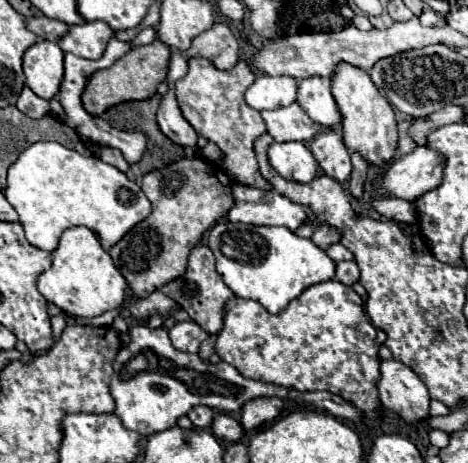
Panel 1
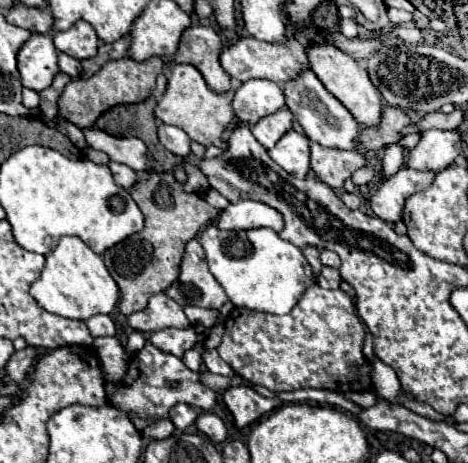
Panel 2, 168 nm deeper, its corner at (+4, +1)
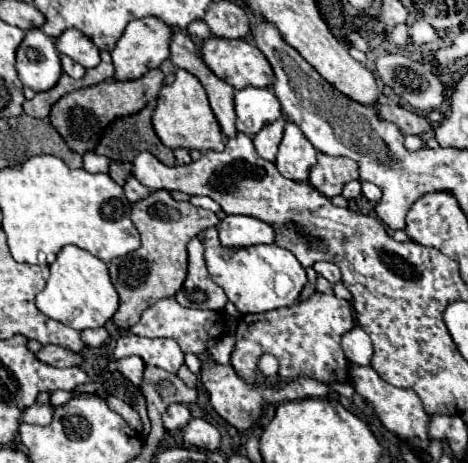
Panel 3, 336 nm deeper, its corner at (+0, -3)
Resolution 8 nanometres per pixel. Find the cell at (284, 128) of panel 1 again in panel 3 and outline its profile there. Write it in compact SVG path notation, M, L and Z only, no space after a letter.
M281 117L281 119L277 119L275 123L265 125L259 133L255 133L255 137L253 137L255 149L257 149L257 153L259 153L265 161L275 163L277 147L279 147L281 137L283 137L283 125L285 125L285 119Z

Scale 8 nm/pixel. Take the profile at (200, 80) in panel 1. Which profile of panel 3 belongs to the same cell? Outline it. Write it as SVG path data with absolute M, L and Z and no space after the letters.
M177 69L175 71L175 83L165 85L159 95L157 95L157 107L153 113L153 129L161 143L169 149L199 149L201 153L213 149L213 151L223 151L225 147L225 137L221 133L221 127L209 107L207 93L199 79L191 75L189 71Z

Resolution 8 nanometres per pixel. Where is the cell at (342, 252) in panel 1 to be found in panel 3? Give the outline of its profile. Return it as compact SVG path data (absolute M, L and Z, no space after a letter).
M319 261L313 265L313 269L317 271L319 277L325 277L329 283L339 283L341 281L341 271L337 265L327 263L327 261Z

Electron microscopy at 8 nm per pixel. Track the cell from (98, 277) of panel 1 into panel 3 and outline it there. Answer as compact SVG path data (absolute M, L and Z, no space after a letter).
M67 245L59 251L55 263L51 263L51 275L45 289L37 295L37 307L47 317L57 319L77 331L103 327L119 307L119 295L109 279L107 265L93 257L89 251L75 245Z

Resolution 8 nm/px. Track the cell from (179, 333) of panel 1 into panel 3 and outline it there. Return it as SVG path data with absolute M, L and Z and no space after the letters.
M127 333L117 339L117 347L113 351L115 359L137 355L145 361L145 365L161 367L169 373L177 373L183 365L183 351L173 339L149 339Z

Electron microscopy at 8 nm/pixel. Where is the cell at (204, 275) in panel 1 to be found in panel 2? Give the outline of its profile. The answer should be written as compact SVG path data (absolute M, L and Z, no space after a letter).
M191 239L185 247L181 275L165 291L167 297L175 299L181 307L197 305L203 309L221 309L227 303L223 287L209 273L205 251L197 239Z

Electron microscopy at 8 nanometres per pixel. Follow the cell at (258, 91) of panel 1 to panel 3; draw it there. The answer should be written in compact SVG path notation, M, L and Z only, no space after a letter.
M245 87L235 91L235 113L237 131L255 135L259 129L281 117L281 105L271 89Z

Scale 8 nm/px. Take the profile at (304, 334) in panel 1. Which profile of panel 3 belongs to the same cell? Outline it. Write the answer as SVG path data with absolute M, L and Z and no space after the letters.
M313 293L307 301L297 301L291 307L243 315L237 325L237 345L231 353L231 365L249 383L259 383L257 361L261 355L275 355L279 361L279 377L313 377L323 383L347 383L349 361L341 351L343 333L353 329L351 305L335 295Z

